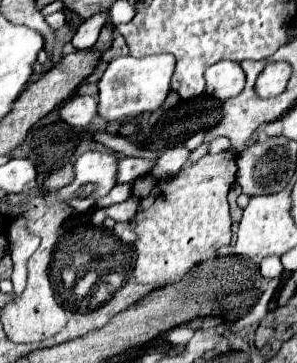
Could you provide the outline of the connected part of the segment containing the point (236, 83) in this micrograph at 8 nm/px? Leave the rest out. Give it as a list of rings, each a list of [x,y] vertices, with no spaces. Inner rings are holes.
[[[218,61],[204,73],[206,79],[206,95],[212,95],[220,101],[236,97],[244,89],[244,71],[234,61]]]

